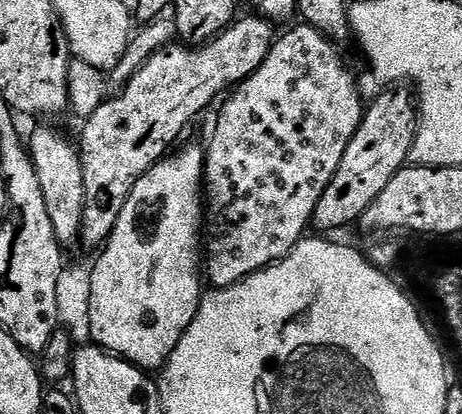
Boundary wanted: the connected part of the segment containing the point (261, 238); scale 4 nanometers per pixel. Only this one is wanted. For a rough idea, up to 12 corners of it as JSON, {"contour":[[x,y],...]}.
{"contour":[[275,39],[204,148],[204,276],[283,260],[362,121],[341,51]]}

